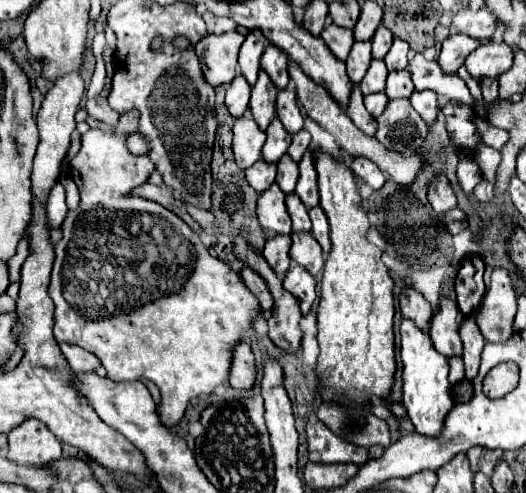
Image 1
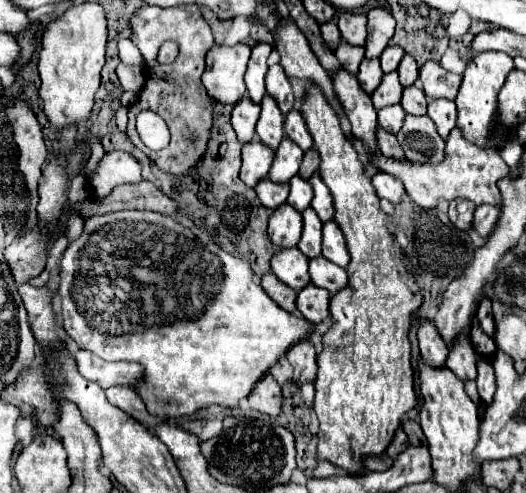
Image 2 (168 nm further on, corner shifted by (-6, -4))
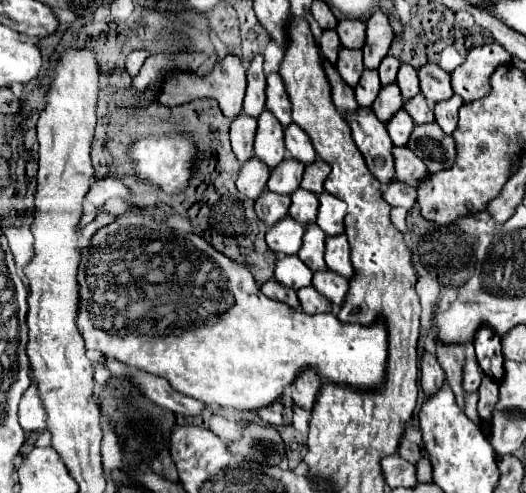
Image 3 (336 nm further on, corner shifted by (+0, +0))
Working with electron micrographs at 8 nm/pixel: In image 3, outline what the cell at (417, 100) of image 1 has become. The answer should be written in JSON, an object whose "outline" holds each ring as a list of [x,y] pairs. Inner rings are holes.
{"outline":[[[458,95],[446,99],[446,101],[440,101],[434,105],[434,117],[436,117],[436,123],[442,127],[442,131],[446,135],[452,135],[452,131],[456,129],[456,121],[458,121],[458,109],[462,107],[462,99]]]}

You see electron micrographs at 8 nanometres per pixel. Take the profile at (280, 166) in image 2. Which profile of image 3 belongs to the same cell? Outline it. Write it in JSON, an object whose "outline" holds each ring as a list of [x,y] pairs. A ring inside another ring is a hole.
{"outline":[[[284,159],[280,165],[276,165],[274,171],[270,171],[268,189],[274,191],[274,193],[290,195],[300,185],[302,169],[304,169],[304,165],[300,161],[296,161],[296,159]]]}

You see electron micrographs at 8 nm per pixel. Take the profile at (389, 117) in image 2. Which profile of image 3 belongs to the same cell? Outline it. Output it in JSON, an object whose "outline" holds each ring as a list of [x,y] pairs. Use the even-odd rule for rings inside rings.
{"outline":[[[404,109],[394,113],[394,117],[390,121],[386,121],[386,131],[394,145],[406,145],[406,137],[410,135],[412,127],[414,127],[414,121]]]}

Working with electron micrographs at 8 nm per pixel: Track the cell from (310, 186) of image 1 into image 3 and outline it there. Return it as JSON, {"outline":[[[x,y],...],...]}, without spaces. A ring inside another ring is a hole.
{"outline":[[[320,193],[318,195],[320,207],[316,215],[316,225],[326,233],[326,235],[338,235],[344,233],[344,215],[346,215],[346,203],[336,199],[330,193]]]}

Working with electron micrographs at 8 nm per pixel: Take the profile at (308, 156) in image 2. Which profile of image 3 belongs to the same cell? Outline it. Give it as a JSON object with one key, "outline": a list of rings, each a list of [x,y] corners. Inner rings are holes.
{"outline":[[[318,159],[318,161],[310,163],[310,165],[306,165],[300,187],[308,189],[308,191],[312,191],[316,195],[322,193],[324,191],[324,179],[326,179],[328,173],[330,173],[330,165],[326,165],[326,161]]]}

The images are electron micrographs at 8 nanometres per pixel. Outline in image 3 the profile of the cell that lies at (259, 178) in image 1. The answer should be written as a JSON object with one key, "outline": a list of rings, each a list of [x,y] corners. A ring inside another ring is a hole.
{"outline":[[[264,189],[254,207],[256,207],[256,215],[268,227],[272,227],[280,217],[286,217],[288,215],[288,205],[290,205],[290,197],[288,195],[270,193],[268,189]]]}

